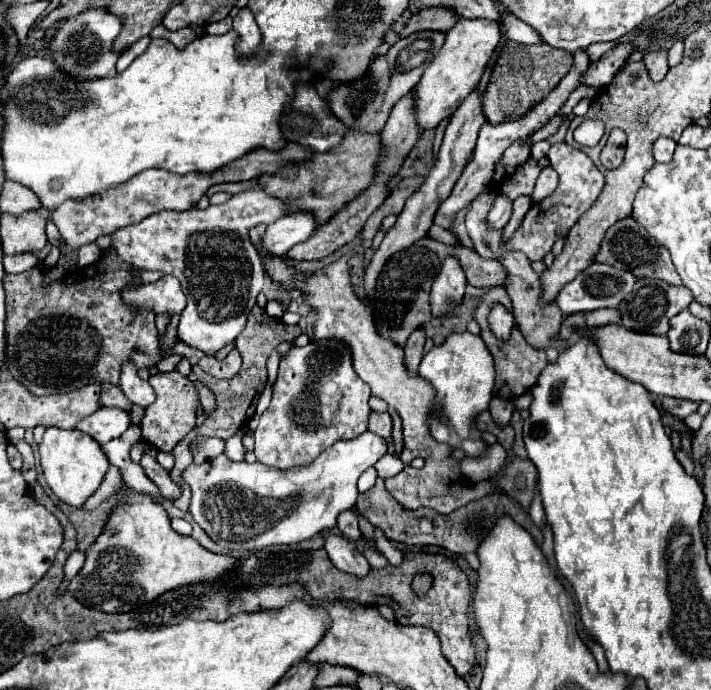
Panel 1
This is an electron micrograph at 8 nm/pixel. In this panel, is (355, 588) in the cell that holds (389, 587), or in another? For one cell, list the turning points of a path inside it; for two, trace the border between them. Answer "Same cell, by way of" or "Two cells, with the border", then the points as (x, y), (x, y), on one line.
Same cell, by way of (372, 586)

